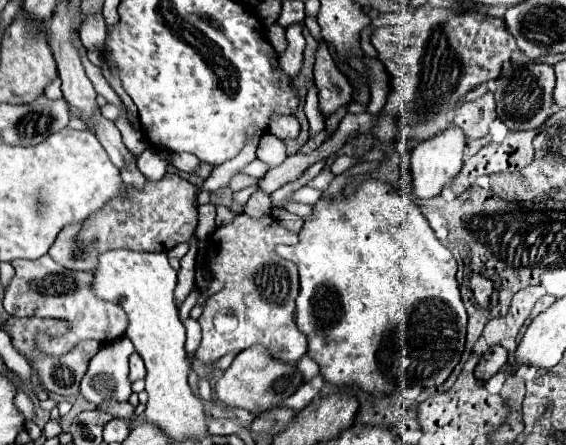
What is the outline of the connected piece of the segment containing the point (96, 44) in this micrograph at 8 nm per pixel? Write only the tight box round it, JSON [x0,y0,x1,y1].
[80,16,106,52]

